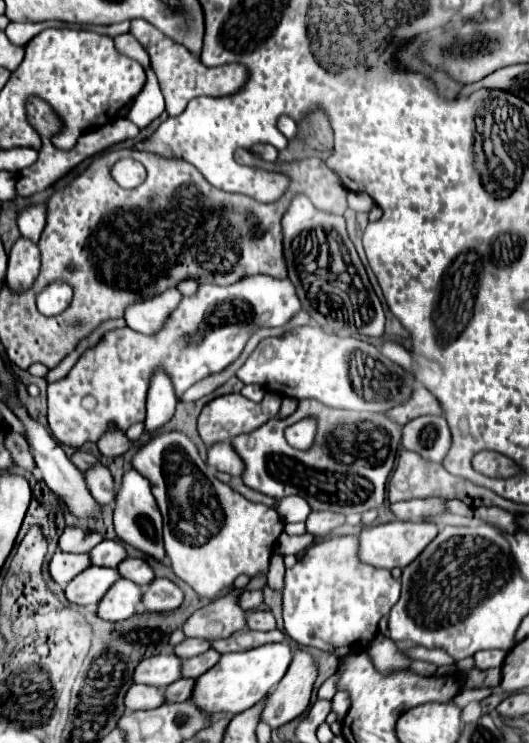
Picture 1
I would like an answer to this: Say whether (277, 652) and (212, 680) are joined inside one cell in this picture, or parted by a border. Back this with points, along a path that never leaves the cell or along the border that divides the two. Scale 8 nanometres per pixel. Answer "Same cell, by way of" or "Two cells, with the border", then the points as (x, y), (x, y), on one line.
Same cell, by way of (228, 676)

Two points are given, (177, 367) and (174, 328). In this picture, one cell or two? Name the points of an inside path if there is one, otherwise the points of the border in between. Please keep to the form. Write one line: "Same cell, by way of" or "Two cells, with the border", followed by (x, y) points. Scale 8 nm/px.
Same cell, by way of (175, 364)

